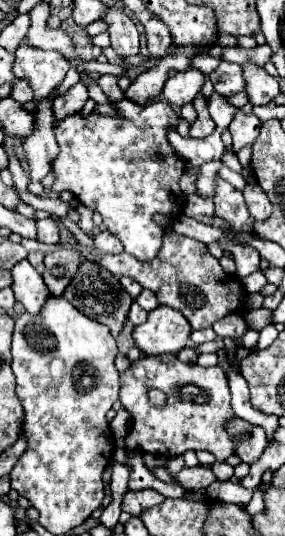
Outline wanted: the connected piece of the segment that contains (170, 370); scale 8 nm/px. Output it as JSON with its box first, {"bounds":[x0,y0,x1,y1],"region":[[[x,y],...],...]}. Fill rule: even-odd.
{"bounds":[120,354,240,462],"region":[[[158,354],[158,356],[142,356],[136,364],[132,364],[126,372],[120,374],[120,402],[130,412],[132,428],[126,436],[126,450],[142,450],[150,454],[158,454],[164,458],[174,458],[184,454],[186,450],[206,450],[216,456],[218,462],[224,462],[228,456],[236,452],[236,446],[240,444],[238,436],[232,436],[226,428],[228,422],[232,422],[234,410],[230,406],[230,390],[228,380],[224,372],[218,366],[202,368],[198,364],[182,364],[174,354]],[[150,388],[158,388],[168,396],[168,402],[164,408],[158,408],[150,404],[146,392]]]}

